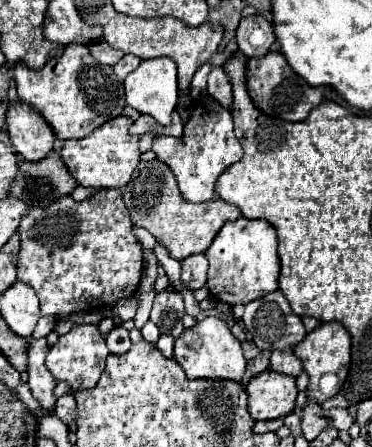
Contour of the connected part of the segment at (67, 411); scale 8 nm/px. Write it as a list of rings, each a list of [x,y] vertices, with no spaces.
[[[64,393],[58,401],[56,401],[56,407],[54,407],[58,419],[66,425],[74,423],[76,417],[78,417],[78,405],[74,401],[74,393]]]

